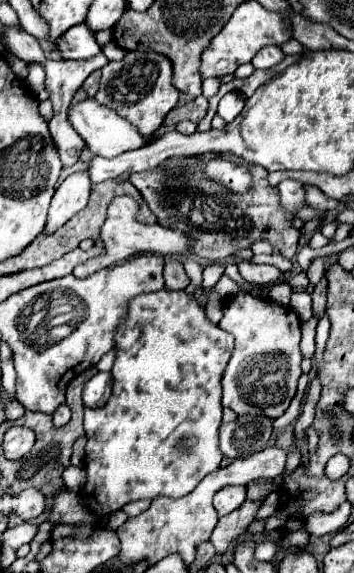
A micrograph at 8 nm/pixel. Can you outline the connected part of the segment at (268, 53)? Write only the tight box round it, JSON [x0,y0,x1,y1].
[251,45,285,69]

